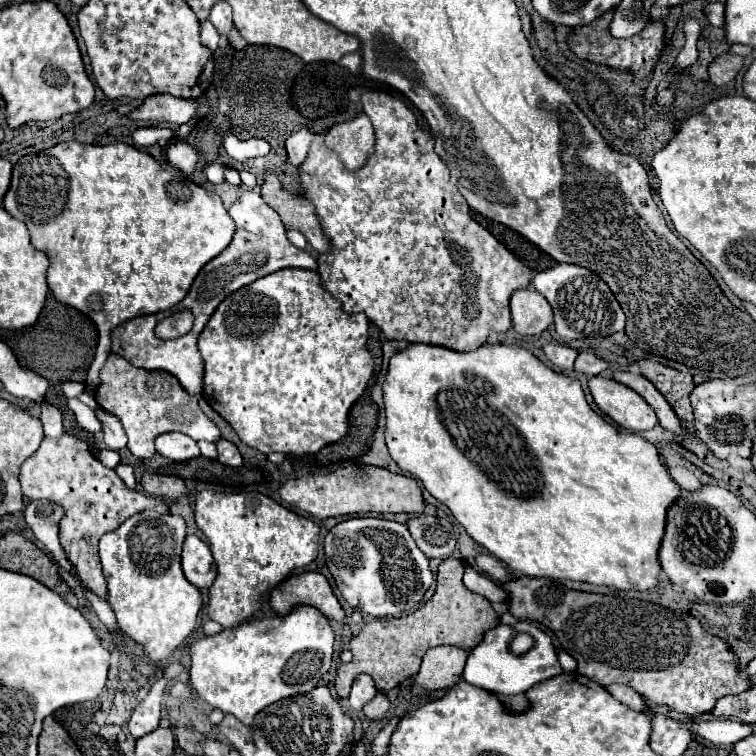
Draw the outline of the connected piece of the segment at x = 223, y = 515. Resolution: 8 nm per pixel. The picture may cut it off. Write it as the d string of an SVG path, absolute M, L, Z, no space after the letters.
M202 490L196 496L194 506L194 518L198 528L206 534L210 542L210 550L214 554L218 576L214 584L210 586L210 602L208 602L208 616L218 622L222 628L234 628L246 618L250 618L258 608L262 596L280 584L288 574L292 574L298 568L308 566L318 556L318 540L320 540L320 528L304 516L298 516L290 512L288 508L280 506L272 498L256 492L240 492L240 494L222 494L222 492L210 492Z

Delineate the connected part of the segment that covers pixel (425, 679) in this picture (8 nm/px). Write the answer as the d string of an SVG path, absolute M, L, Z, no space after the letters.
M436 646L430 648L424 658L420 672L414 678L414 694L428 694L432 690L454 686L464 670L468 652L458 646Z

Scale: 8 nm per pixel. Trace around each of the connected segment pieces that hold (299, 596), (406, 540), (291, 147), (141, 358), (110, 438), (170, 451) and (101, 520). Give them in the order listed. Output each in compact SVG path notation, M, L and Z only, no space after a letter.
M302 572L298 576L290 576L270 592L270 606L282 616L298 604L316 606L330 620L344 620L344 610L338 598L334 596L328 580L318 572Z
M382 518L344 520L326 534L324 552L326 552L326 564L332 572L334 582L338 586L340 594L344 596L344 600L354 610L358 610L366 616L372 616L372 618L394 618L394 616L400 618L400 616L412 612L434 582L434 574L428 564L428 558L418 550L406 524L398 524L392 520L382 520Z
M298 130L292 136L286 138L286 152L288 152L288 162L292 166L300 166L302 160L306 158L308 146L312 142L312 132L310 130Z
M166 310L162 314L152 314L152 316L138 316L132 318L128 322L122 322L118 328L112 330L110 338L112 338L112 352L116 356L122 356L124 360L128 360L132 366L136 368L144 368L144 370L166 370L172 376L176 376L176 380L180 382L180 386L192 394L192 396L200 396L202 394L202 380L204 380L204 362L202 356L198 352L198 338L176 338L176 340L160 340L154 336L154 326L158 324L160 316L166 318L170 316L172 310Z
M98 408L98 418L104 422L102 432L104 432L104 442L108 444L108 448L110 450L122 450L122 448L126 448L128 440L126 440L126 434L122 430L120 420L114 414L108 414L108 412L104 412L100 408Z
M168 432L168 434L160 434L156 438L156 450L176 462L184 462L190 458L198 458L200 450L196 446L196 442L180 432Z
M66 432L60 438L42 440L40 448L22 464L20 484L26 498L46 498L64 508L64 518L60 520L60 544L68 562L74 566L78 580L102 600L106 600L108 590L98 560L98 538L118 530L132 514L144 510L156 510L158 514L170 512L160 498L128 488L114 470L100 464L100 460L90 452L88 442Z

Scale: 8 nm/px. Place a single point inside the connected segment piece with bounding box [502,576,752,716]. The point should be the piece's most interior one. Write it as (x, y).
(667, 656)

